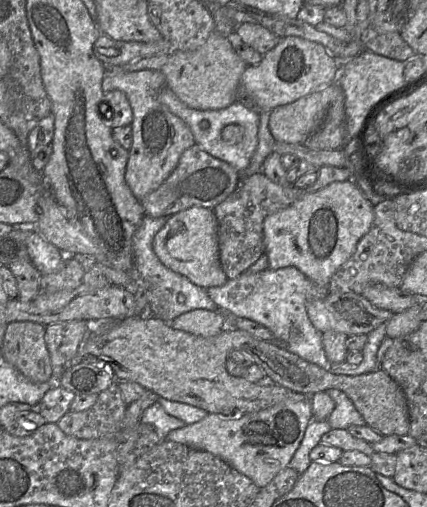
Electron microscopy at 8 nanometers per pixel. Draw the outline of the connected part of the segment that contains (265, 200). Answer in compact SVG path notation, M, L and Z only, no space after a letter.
M322 166L316 173L317 180L307 188L282 187L262 172L242 176L235 191L213 208L218 221L220 264L228 279L244 273L264 254L263 223L267 216L290 206L303 194L319 191L332 182L353 179L353 173L346 167Z

